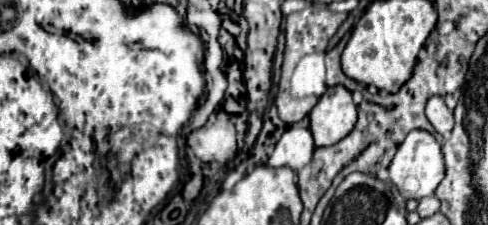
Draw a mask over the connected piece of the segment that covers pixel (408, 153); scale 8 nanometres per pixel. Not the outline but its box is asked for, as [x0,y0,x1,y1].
[389,129,445,201]

